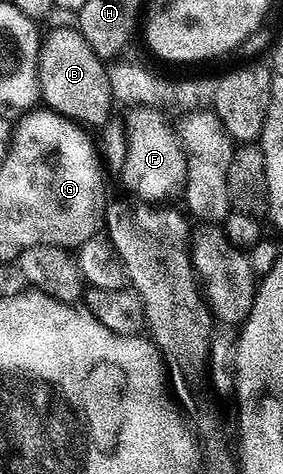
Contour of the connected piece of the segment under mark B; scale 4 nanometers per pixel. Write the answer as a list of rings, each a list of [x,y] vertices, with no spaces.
[[[75,26],[56,27],[43,36],[38,61],[40,97],[45,108],[75,119],[92,129],[103,128],[113,114],[114,98],[105,60],[82,37]]]

